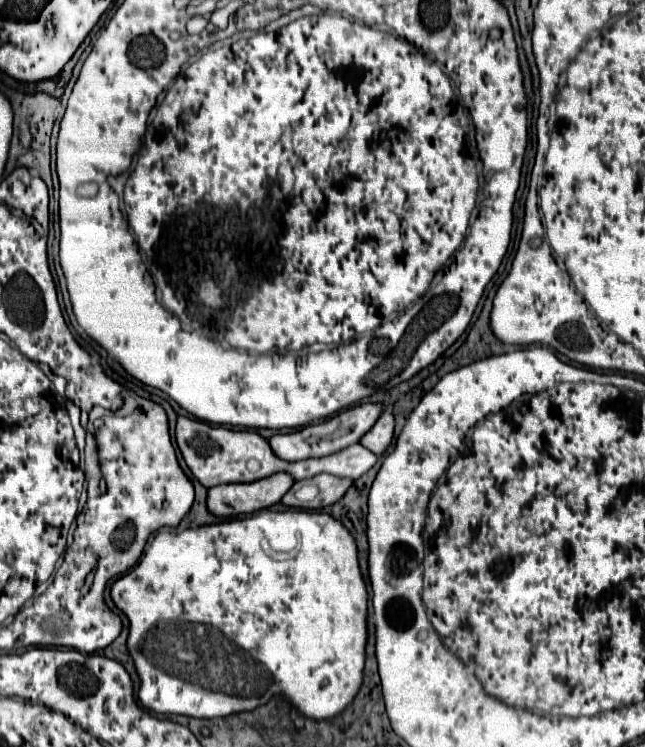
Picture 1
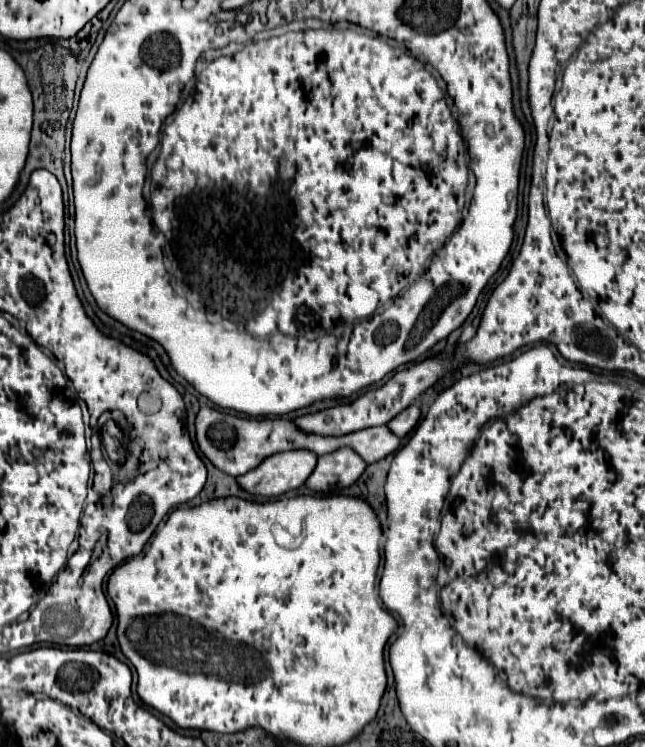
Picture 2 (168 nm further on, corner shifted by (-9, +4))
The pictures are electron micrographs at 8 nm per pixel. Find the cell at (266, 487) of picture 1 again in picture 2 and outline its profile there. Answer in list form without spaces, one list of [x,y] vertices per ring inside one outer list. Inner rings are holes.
[[[306,450],[282,452],[266,458],[258,468],[238,476],[238,486],[252,496],[276,498],[306,482],[316,466],[316,456]]]

